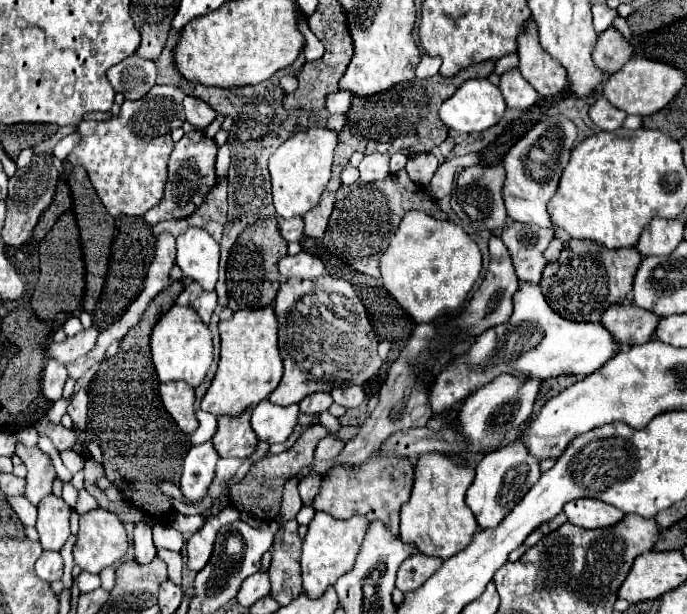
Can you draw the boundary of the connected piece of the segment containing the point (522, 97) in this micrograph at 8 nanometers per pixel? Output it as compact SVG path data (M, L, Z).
M510 70L510 72L502 74L500 90L502 90L502 96L504 96L508 108L526 110L538 100L538 92L530 86L530 82L526 82L520 76L518 70Z

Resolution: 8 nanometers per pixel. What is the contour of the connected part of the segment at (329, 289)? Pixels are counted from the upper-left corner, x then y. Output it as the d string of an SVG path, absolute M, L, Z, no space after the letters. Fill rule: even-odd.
M332 276L314 280L290 278L280 286L272 306L278 318L280 356L284 358L284 376L270 394L272 404L298 404L314 392L330 392L334 386L364 384L378 374L382 366L376 350L378 338L364 302L348 280Z

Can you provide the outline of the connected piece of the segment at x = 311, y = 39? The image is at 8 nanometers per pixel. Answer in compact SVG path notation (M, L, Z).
M303 15L299 19L298 28L306 41L304 48L306 62L312 62L314 60L320 59L324 55L325 48L323 43L310 30L306 16Z

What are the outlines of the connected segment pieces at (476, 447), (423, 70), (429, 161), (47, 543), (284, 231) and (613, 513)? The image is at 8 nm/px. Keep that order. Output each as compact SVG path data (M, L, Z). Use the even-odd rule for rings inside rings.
M500 374L498 378L494 378L494 382L488 382L486 386L470 394L458 410L458 420L460 420L458 432L470 440L470 452L462 452L460 458L476 466L478 454L488 454L492 450L498 450L502 446L504 434L530 418L540 384L542 384L540 378L520 380L510 374Z
M424 54L424 56L422 56L422 60L420 60L420 62L418 62L418 66L416 66L416 76L418 76L418 78L428 78L428 76L438 74L440 64L442 64L442 60L440 60L440 58L434 58L434 56Z
M416 154L416 156L410 156L406 162L406 172L410 180L420 186L432 180L436 168L438 168L438 160L434 154Z
M48 494L38 504L36 530L44 550L60 550L70 536L70 506L54 494Z
M294 216L290 220L280 220L280 234L286 242L298 242L302 238L302 228L304 228L304 222L300 216Z
M572 500L564 506L564 514L580 528L610 528L624 518L624 512L600 500Z

